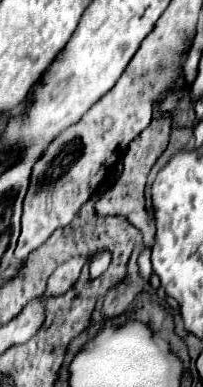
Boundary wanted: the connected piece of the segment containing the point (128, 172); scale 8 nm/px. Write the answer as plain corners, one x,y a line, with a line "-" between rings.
159,117
153,119
151,125
139,135
135,137
135,141
129,145
125,157
123,157
123,175
103,193
103,197
99,197
99,201
95,203
95,211
101,217
109,217
109,215
121,215
127,221
131,221
143,235
143,245
145,247
153,247
155,245
155,219
149,215
147,207
145,207
145,185
147,185
147,175
151,171
151,167
155,165
157,157
165,151
167,141
169,141
169,117

